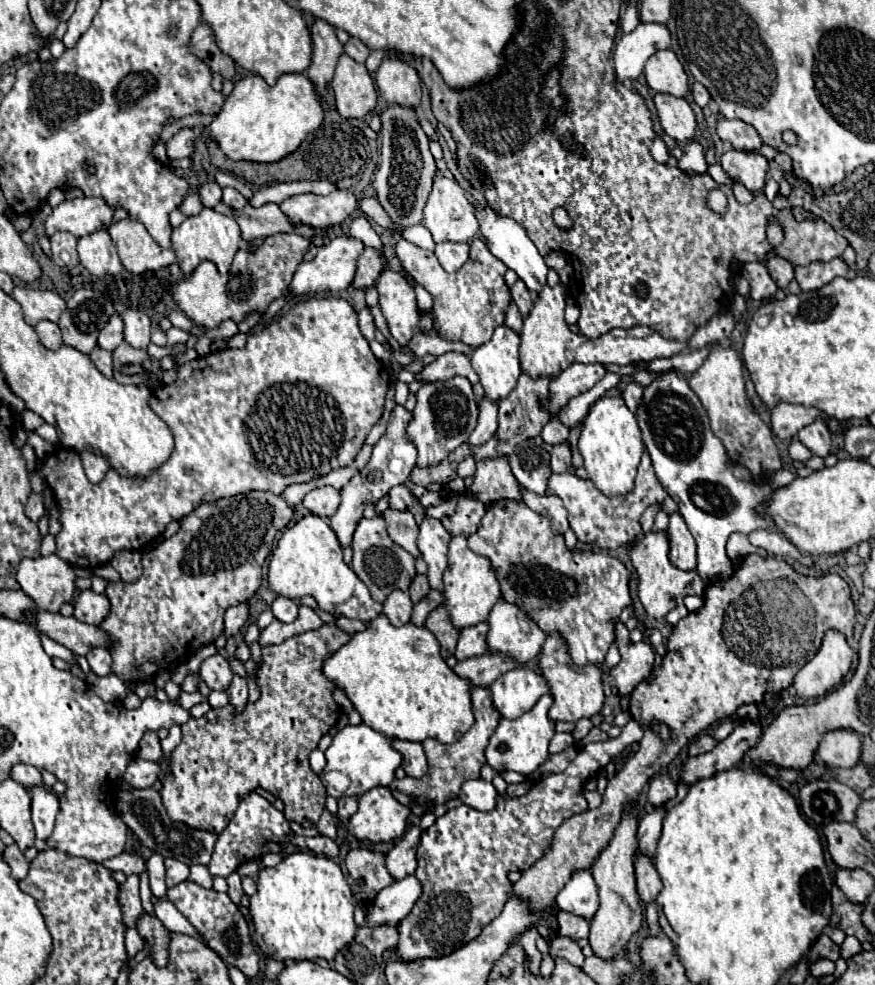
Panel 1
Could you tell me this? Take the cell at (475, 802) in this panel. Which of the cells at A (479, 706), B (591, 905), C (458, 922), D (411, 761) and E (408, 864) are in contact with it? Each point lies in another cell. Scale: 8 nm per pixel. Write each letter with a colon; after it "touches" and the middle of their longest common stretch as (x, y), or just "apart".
A: touches (464, 782)
B: apart
C: touches (479, 809)
D: apart
E: apart

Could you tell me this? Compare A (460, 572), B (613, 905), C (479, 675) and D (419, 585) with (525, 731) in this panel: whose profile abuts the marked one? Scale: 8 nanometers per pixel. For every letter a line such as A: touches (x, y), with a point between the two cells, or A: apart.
A: apart
B: apart
C: apart
D: apart

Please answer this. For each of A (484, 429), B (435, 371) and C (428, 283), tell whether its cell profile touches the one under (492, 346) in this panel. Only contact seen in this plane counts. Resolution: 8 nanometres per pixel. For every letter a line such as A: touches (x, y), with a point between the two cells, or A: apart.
A: touches (491, 401)
B: touches (473, 369)
C: touches (491, 337)

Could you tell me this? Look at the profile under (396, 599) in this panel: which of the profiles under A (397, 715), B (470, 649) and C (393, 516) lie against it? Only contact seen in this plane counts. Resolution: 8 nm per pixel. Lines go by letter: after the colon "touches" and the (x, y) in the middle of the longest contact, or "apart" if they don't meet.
A: touches (392, 623)
B: apart
C: apart

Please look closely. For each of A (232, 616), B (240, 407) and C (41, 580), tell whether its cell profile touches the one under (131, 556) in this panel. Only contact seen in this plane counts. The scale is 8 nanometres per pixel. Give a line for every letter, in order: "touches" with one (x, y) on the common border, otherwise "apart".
A: apart
B: touches (125, 549)
C: apart

